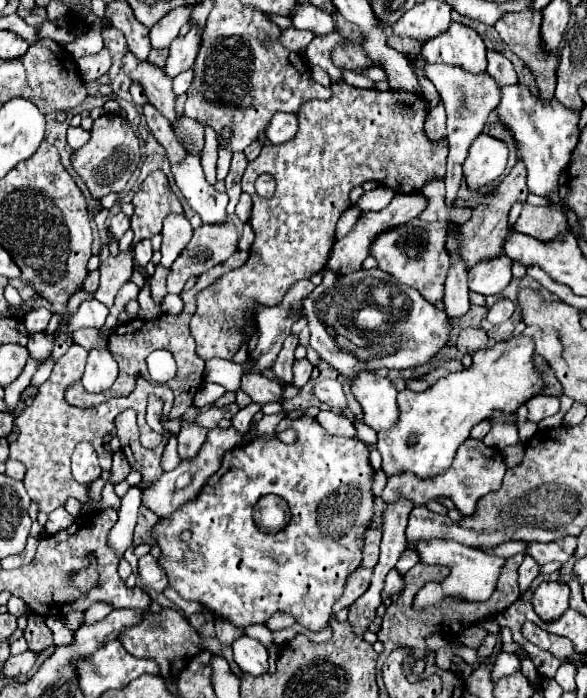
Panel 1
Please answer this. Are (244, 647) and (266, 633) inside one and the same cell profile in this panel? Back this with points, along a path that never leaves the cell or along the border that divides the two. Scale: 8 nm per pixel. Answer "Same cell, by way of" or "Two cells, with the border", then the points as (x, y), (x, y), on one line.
Two cells, with the border (242, 634), (249, 636), (250, 638), (255, 638), (256, 640), (259, 640), (264, 646), (266, 646), (267, 649)

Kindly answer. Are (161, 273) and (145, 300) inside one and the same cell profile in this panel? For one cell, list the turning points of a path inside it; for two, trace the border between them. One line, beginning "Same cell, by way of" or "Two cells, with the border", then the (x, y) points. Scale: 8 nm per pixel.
Two cells, with the border (151, 277), (151, 280), (149, 280), (149, 282), (151, 282), (151, 296), (157, 304), (161, 304)

